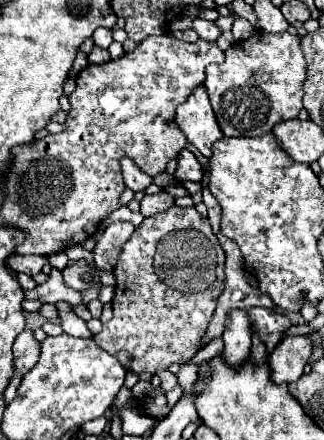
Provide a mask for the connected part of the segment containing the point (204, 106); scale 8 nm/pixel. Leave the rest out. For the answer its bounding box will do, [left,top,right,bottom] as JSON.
[175,86,223,158]

